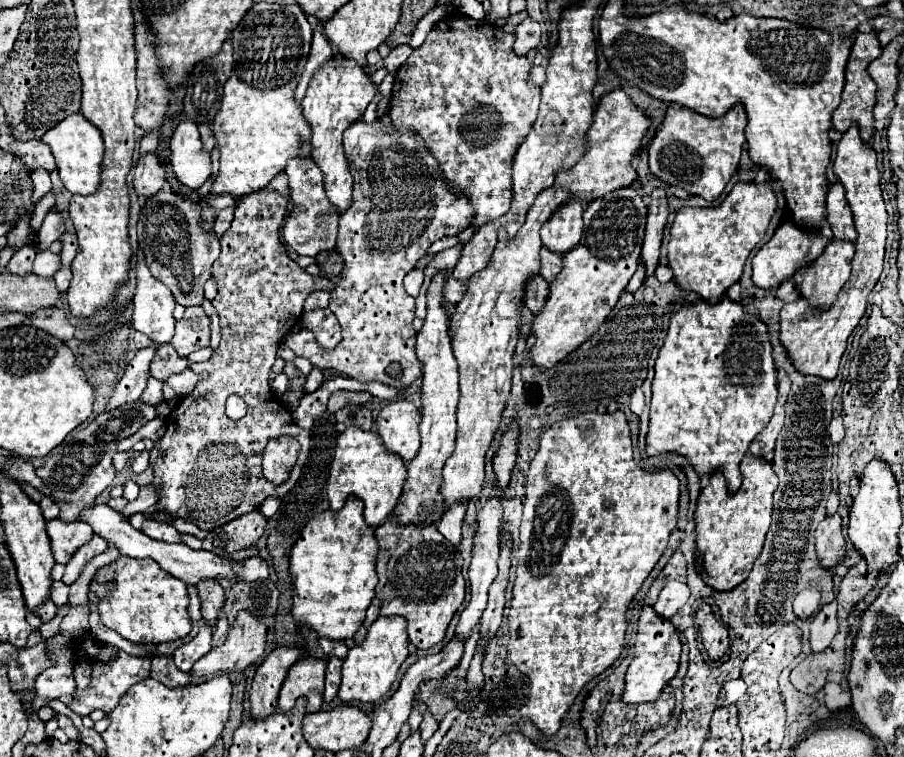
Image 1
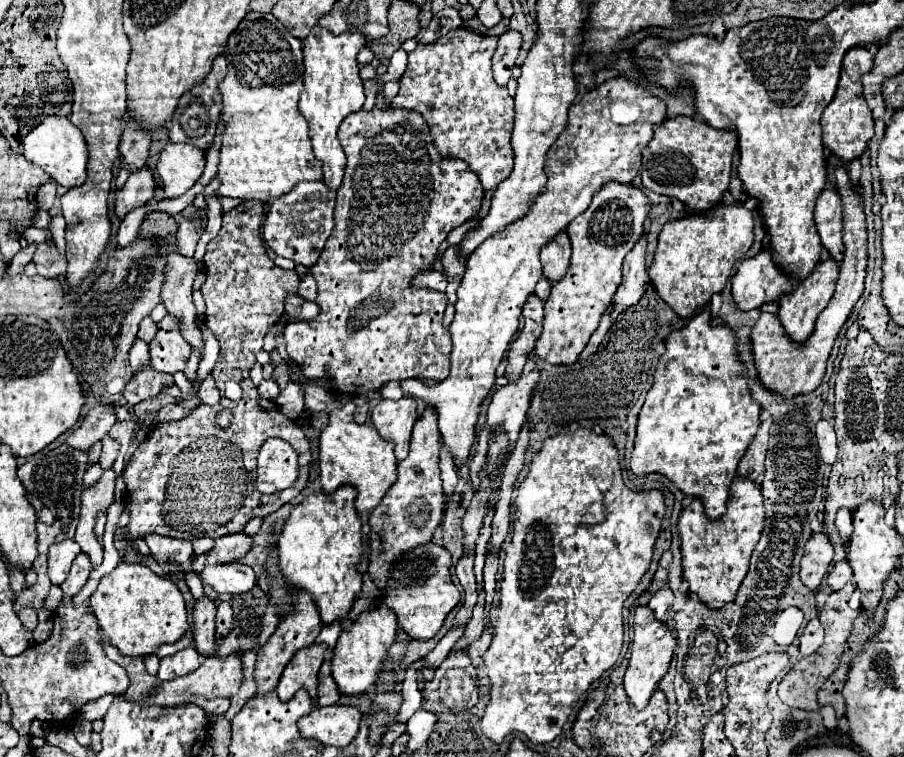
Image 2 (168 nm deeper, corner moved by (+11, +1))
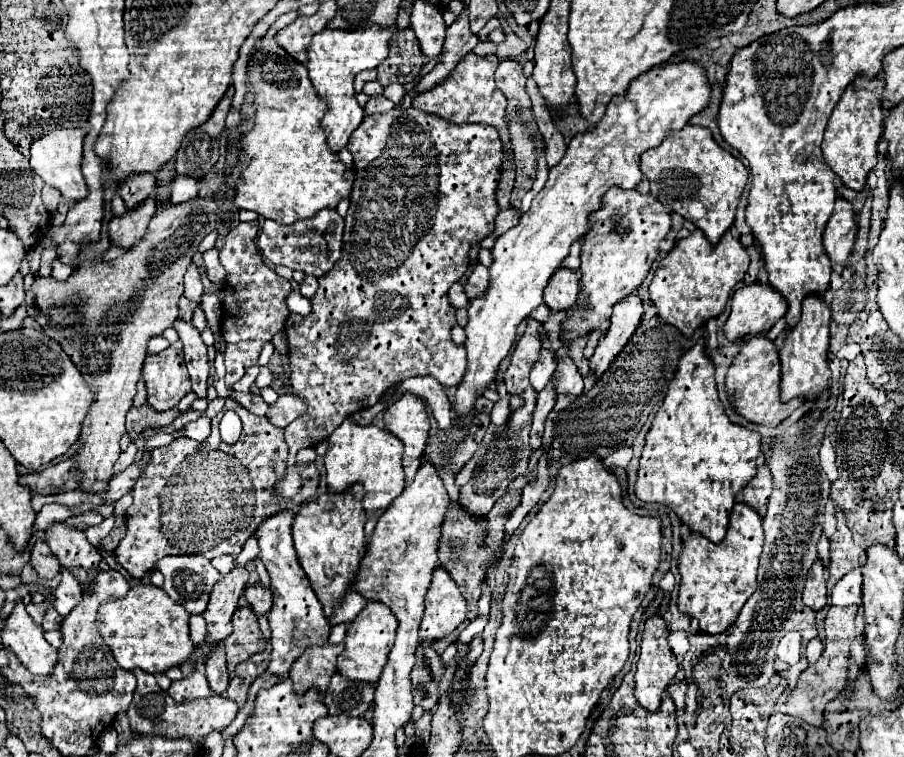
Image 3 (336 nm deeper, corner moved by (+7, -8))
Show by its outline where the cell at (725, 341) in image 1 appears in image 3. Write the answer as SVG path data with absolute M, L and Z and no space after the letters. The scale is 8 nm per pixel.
M700 339L680 357L676 375L670 381L662 407L656 413L652 427L646 435L646 445L640 457L636 481L636 497L642 501L658 501L672 507L682 523L686 523L692 531L702 533L712 543L720 543L726 535L728 517L734 507L736 493L746 487L746 483L756 475L756 459L760 451L760 433L748 431L746 427L736 425L728 419L716 391L714 365L704 353L704 339Z

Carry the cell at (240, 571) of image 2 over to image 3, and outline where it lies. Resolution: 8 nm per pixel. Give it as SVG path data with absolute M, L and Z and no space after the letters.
M252 585L252 587L246 587L242 597L248 601L248 605L252 607L252 611L256 615L266 615L272 607L272 593L270 589L266 589L264 585Z

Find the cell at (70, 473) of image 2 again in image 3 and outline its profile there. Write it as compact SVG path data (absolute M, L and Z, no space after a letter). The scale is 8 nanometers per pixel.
M38 539L32 547L32 557L30 557L32 567L38 571L42 579L54 579L60 573L60 561L56 555L48 551L48 545L44 539Z

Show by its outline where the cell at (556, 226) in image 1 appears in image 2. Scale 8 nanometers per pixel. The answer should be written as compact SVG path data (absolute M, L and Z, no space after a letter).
M566 234L560 238L552 240L548 246L542 248L540 252L542 260L542 270L548 282L560 282L566 276L566 270L570 266L570 240Z

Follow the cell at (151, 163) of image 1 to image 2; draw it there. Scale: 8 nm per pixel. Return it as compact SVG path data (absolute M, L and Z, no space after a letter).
M138 170L136 174L130 174L124 188L116 192L116 200L114 200L116 216L124 220L128 212L148 204L154 196L154 188L156 188L156 182L150 170Z

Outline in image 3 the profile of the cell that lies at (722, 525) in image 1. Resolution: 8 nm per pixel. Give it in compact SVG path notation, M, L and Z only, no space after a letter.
M744 503L734 505L728 533L722 543L712 543L700 533L690 533L690 537L684 541L678 559L678 571L682 573L682 583L678 589L678 609L688 613L690 617L696 617L700 621L700 631L712 635L722 633L736 621L742 605L756 591L756 569L762 545L762 517L756 515L752 507L744 507Z

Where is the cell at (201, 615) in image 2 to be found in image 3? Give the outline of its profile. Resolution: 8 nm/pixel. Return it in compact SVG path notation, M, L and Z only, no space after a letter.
M222 645L212 647L212 651L208 653L208 657L206 657L206 677L208 677L210 689L214 693L220 693L222 695L226 691L230 673L226 669L226 659L224 659Z

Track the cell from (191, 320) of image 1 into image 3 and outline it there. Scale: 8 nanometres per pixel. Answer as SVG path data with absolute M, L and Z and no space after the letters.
M176 341L158 355L148 355L144 361L144 381L148 403L156 411L166 411L190 391L188 371L184 367L182 343Z

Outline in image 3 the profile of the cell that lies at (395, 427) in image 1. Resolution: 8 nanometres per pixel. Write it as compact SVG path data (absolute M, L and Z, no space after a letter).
M410 393L402 395L384 411L384 425L392 435L396 435L404 443L404 467L422 457L430 421L426 415L424 401L420 397Z

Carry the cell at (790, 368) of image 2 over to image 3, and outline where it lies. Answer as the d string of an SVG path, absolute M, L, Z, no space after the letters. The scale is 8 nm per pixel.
M764 335L750 337L744 343L742 351L734 357L726 375L726 389L728 395L734 397L734 407L740 415L744 415L748 421L768 427L776 427L788 419L790 413L804 403L804 399L790 399L786 403L780 399L780 357L774 341Z

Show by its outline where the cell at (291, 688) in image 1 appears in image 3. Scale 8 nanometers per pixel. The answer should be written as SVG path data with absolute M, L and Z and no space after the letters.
M316 645L310 651L306 649L304 655L300 655L292 669L290 679L296 689L296 695L302 695L302 691L308 691L310 687L316 687L320 695L330 685L330 677L336 673L336 659L344 651L344 645Z

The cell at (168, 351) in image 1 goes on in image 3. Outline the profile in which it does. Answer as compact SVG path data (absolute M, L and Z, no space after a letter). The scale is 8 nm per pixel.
M146 403L142 407L132 407L126 415L126 431L130 435L130 439L134 441L136 435L144 429L144 427L160 427L160 425L168 425L176 419L176 415L180 413L178 407L172 407L172 411L152 411L152 407L148 407Z

